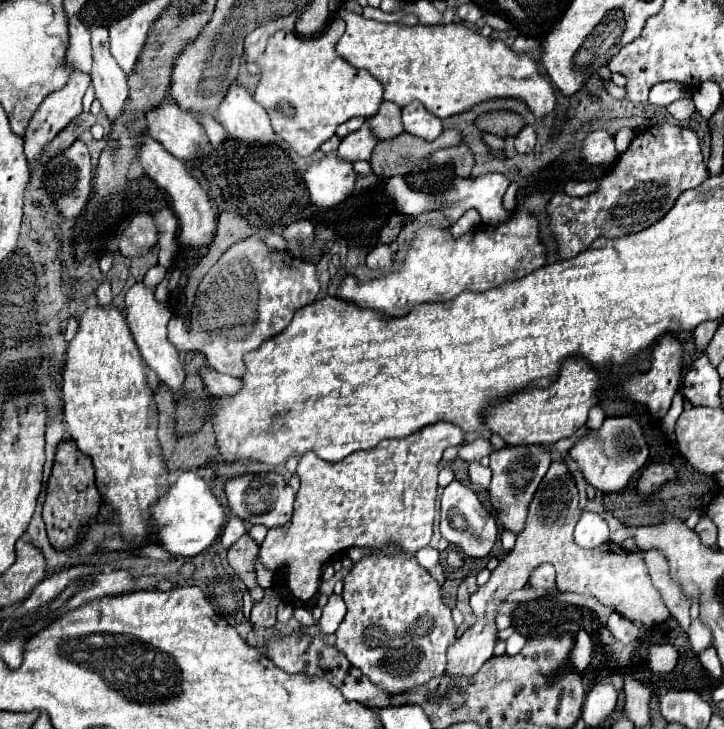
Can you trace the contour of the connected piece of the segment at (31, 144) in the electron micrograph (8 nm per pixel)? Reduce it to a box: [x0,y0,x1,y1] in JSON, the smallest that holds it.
[23,71,91,165]

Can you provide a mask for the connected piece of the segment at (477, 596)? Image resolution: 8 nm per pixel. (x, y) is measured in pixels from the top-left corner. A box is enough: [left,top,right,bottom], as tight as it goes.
[447,461,669,675]

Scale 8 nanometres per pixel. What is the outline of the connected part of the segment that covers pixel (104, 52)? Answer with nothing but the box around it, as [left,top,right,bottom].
[89,27,127,121]

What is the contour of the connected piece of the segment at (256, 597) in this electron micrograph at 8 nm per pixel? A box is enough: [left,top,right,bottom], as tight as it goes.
[227,535,265,601]

